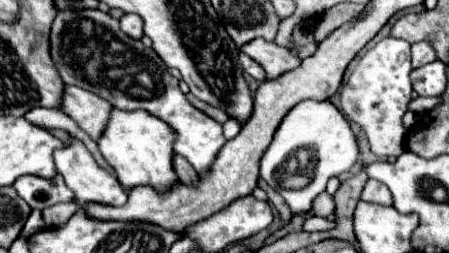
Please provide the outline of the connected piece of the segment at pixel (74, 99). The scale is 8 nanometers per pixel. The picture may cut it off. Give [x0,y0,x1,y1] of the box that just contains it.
[62,86,112,138]

